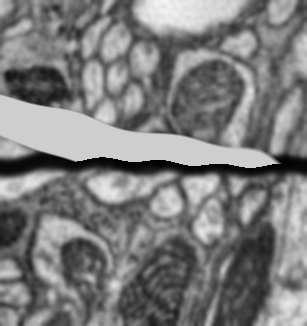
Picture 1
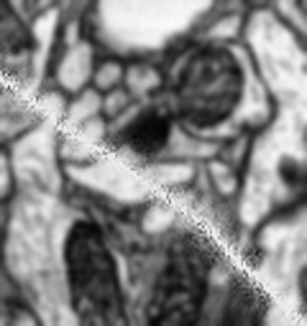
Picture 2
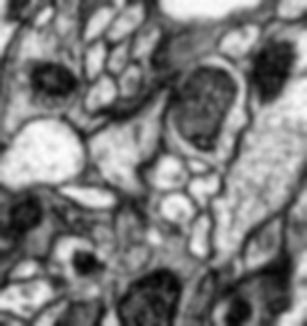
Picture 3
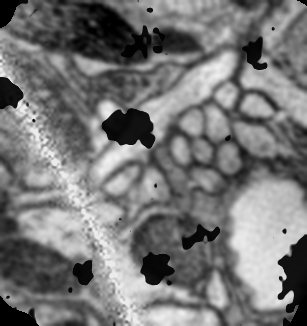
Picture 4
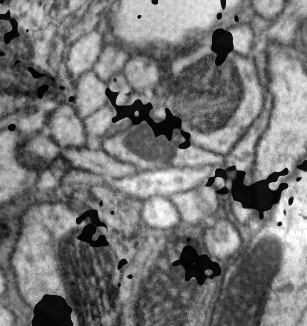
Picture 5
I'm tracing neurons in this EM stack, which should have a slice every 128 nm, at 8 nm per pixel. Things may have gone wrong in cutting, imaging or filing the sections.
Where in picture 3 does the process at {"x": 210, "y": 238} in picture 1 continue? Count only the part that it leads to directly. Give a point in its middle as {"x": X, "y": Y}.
{"x": 200, "y": 245}

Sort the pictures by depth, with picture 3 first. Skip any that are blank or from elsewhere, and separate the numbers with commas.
3, 1, 5, 2, 4

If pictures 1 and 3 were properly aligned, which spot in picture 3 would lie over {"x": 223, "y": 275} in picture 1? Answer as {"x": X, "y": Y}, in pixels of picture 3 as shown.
{"x": 224, "y": 287}

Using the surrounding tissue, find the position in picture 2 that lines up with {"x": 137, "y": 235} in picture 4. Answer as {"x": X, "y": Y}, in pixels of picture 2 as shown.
{"x": 219, "y": 121}

